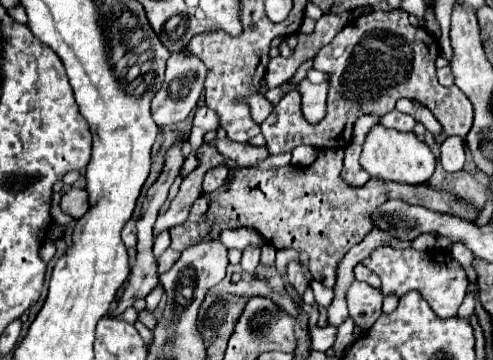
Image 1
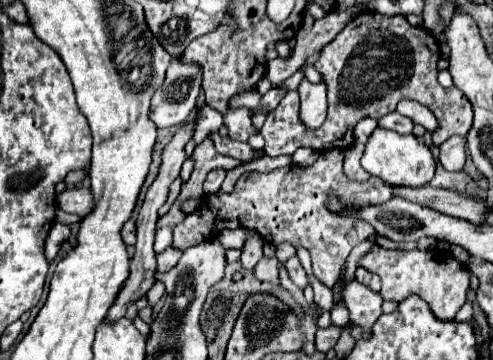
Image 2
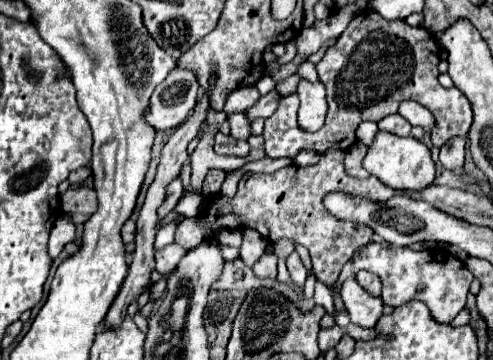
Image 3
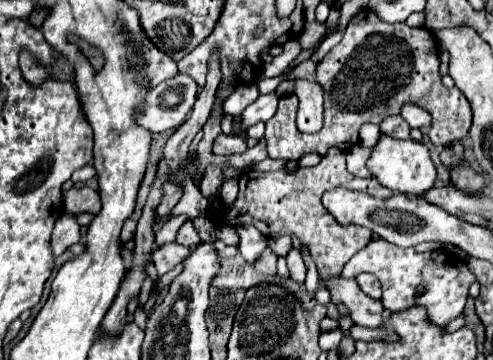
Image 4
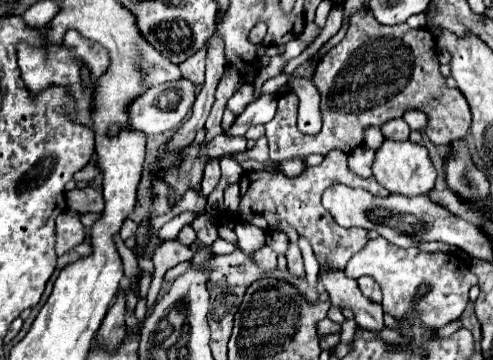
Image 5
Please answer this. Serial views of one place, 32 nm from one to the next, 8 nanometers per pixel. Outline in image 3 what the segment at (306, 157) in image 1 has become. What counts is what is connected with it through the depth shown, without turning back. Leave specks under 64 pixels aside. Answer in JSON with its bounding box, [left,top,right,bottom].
[293,150,320,167]

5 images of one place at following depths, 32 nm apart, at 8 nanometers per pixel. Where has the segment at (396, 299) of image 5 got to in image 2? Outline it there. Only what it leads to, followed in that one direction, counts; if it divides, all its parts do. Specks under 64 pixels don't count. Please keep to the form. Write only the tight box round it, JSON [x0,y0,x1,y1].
[358,244,470,320]

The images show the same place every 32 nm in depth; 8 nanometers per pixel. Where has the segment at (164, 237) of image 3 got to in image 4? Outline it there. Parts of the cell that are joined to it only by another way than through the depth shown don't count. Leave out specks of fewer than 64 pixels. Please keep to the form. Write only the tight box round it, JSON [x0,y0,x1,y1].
[156,214,190,246]

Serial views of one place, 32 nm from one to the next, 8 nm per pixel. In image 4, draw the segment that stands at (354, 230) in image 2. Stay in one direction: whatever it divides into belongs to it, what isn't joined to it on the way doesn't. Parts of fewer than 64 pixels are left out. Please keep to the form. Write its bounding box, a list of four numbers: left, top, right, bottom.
[176,148,390,280]

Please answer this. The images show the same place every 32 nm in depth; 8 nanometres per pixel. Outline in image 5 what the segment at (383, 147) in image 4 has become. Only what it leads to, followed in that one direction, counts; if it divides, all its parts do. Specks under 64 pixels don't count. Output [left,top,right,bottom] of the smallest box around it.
[372,140,436,198]

